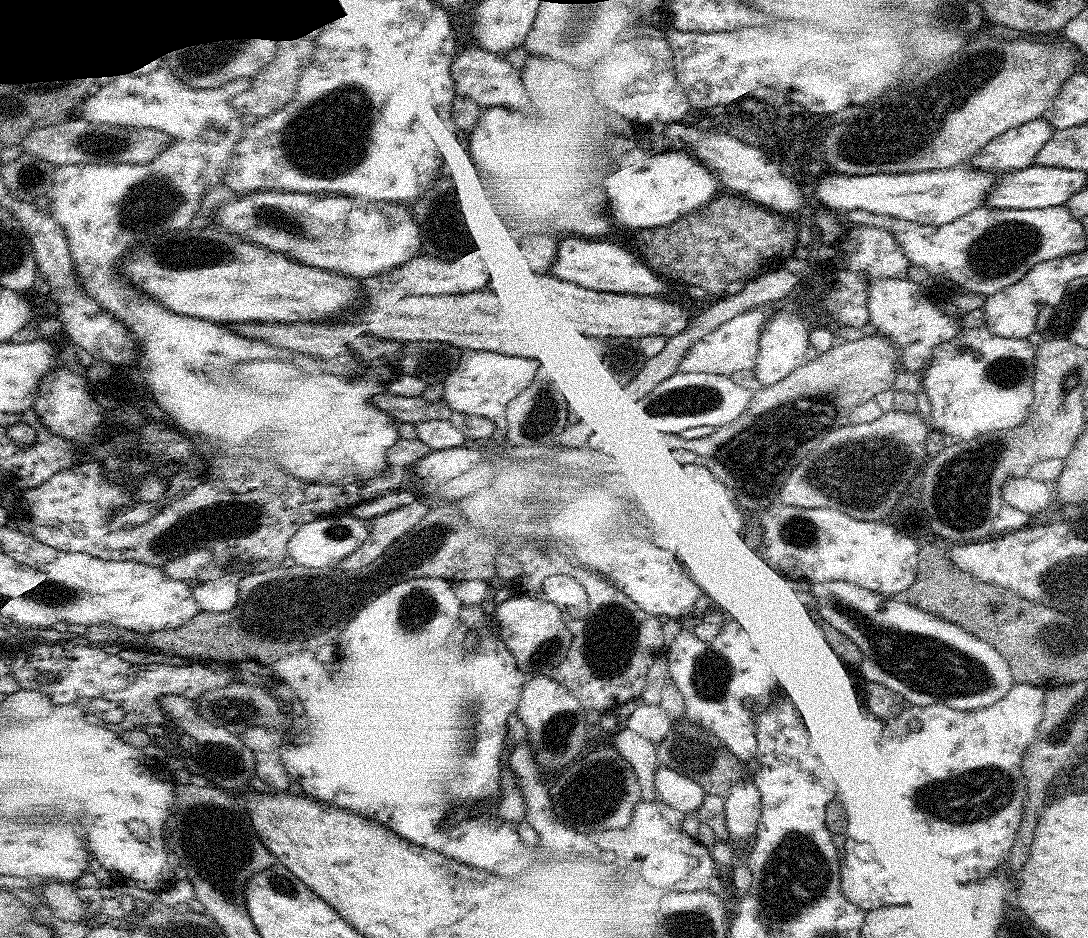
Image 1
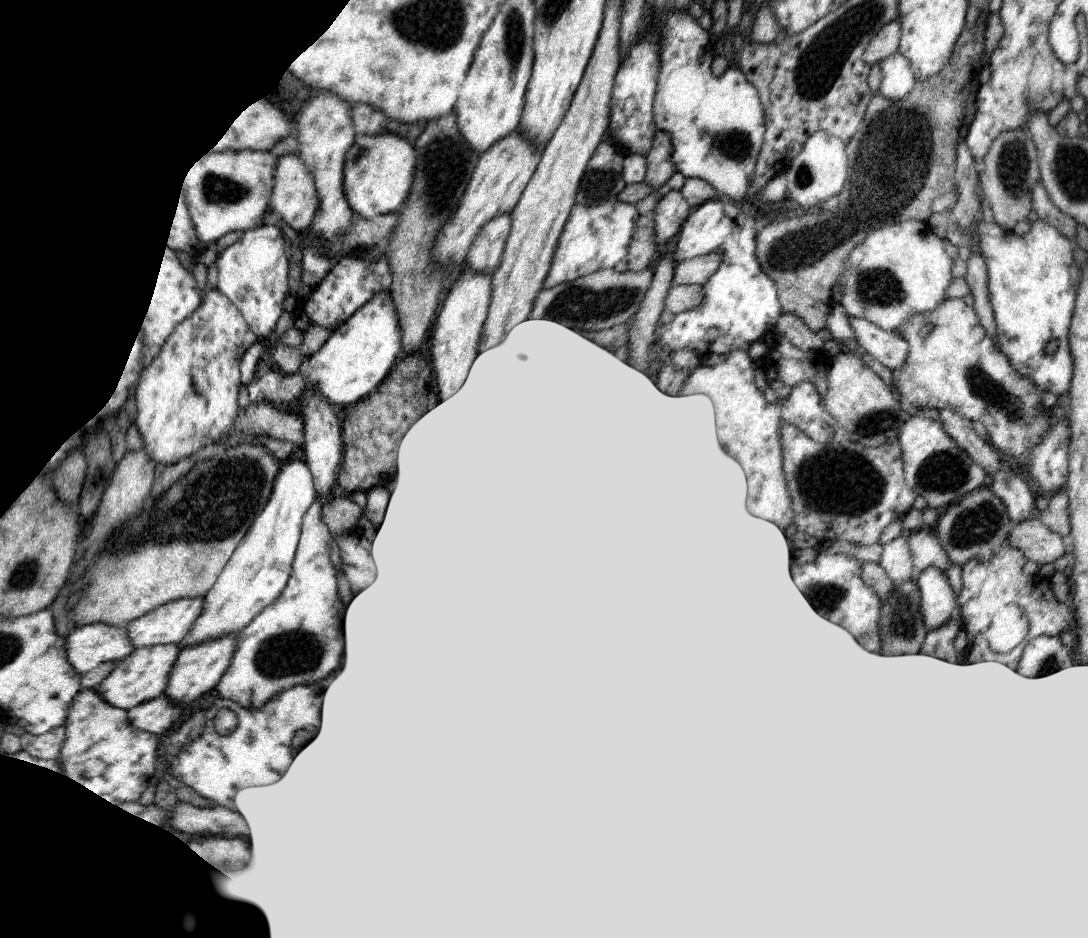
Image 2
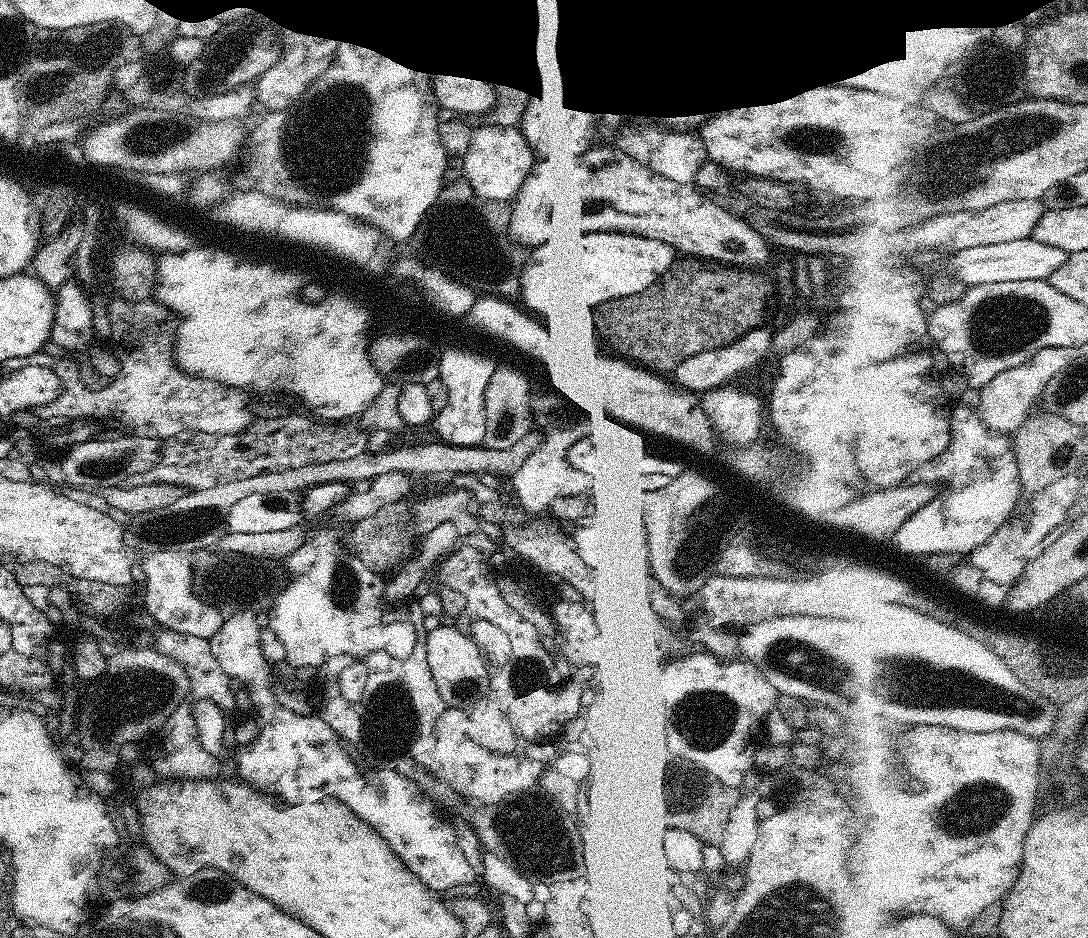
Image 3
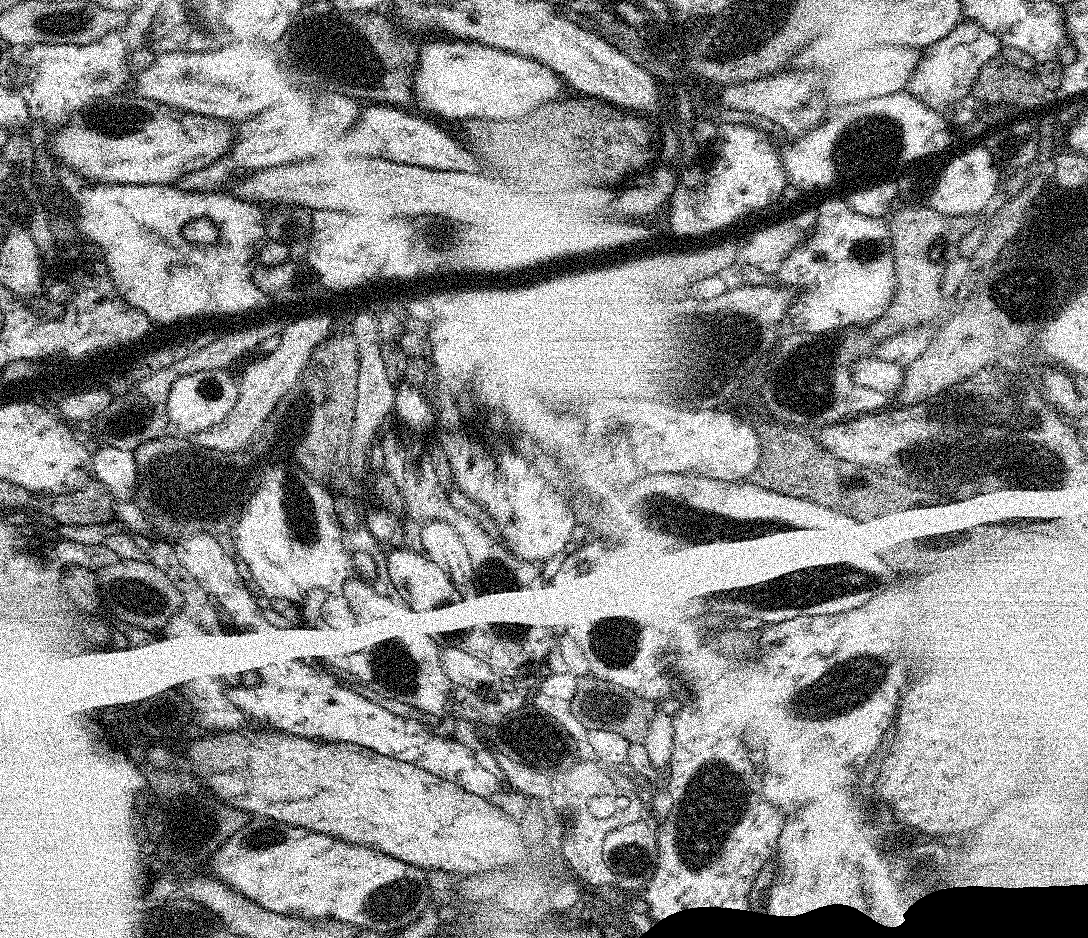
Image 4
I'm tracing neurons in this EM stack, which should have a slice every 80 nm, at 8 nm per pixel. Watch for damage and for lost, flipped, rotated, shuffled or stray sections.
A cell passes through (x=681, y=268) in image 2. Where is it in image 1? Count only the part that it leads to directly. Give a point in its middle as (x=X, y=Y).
(x=482, y=476)

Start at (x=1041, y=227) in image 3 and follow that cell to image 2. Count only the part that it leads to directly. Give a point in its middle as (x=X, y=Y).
(x=139, y=678)

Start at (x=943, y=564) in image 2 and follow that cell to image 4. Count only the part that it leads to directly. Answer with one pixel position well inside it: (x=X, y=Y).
(x=559, y=708)

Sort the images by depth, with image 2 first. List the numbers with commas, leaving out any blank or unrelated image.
2, 1, 4, 3

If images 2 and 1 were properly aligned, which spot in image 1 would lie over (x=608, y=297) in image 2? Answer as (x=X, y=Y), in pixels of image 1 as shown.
(x=533, y=415)

